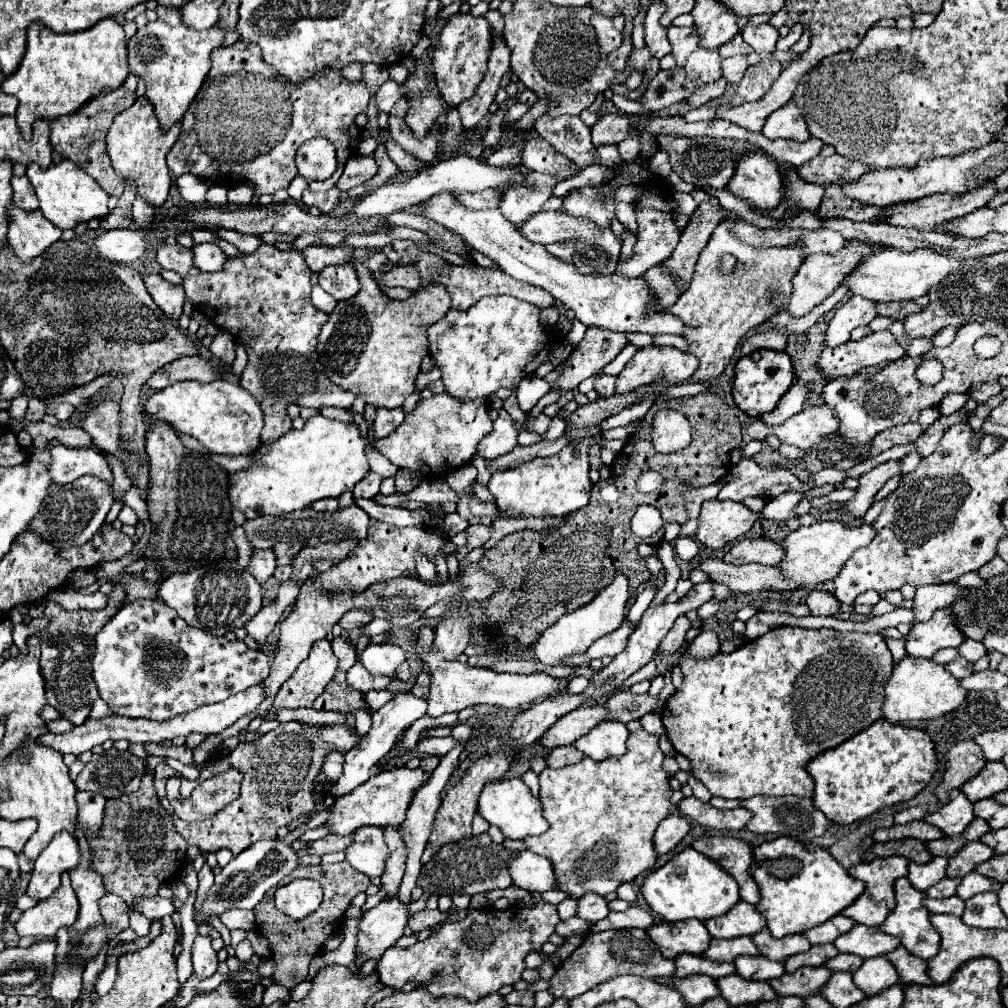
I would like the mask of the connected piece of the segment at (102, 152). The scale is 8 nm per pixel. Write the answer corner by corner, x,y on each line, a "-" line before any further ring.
122,85
122,87
118,87
118,89
110,91
110,93
104,93
104,95
96,97
96,99
92,99
90,103
86,103
74,115
60,117
60,119
50,123
50,145
52,145
52,149
56,149
64,159
72,159
80,169
84,169
90,177
94,177
98,181
98,185
108,195
114,195
114,197
122,195
126,183
124,183
124,179
120,179
114,173
114,169
110,165
110,159
106,155
106,141
104,141
104,137
106,137
114,117
118,113
122,113
124,109
128,109
134,101
136,101
136,95

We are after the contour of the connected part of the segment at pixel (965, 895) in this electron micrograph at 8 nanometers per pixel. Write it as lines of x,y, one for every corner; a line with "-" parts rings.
972,871
972,873
968,873
962,879
962,883
958,885
958,891
956,893
958,893
960,899
966,901
966,899
970,899
970,897
974,897
978,893
984,893
984,891
998,891
1000,887
1002,887
1002,883
998,883
994,879
988,879
984,875

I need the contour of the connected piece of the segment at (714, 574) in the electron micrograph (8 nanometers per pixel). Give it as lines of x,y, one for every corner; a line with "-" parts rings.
704,559
700,565
702,571
706,571
712,581
728,585
734,593
756,593
764,587
772,587
778,591
792,591
796,589
796,583
788,583
782,575
778,565
764,567
758,563
748,565
726,565
718,559

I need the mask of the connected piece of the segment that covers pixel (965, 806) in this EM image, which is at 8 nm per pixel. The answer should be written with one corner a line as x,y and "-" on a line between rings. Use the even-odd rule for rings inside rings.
952,789
948,793
948,799
950,801
942,805
936,813
928,813
924,821
934,827
940,827
944,835
960,835
968,827
968,823
974,819
972,803
958,789

